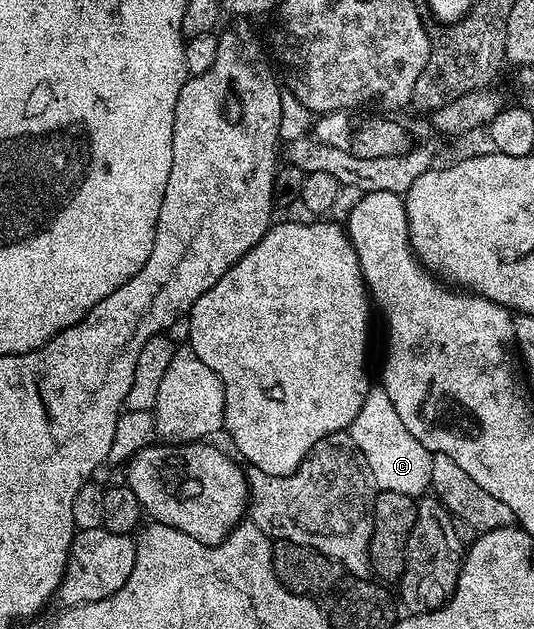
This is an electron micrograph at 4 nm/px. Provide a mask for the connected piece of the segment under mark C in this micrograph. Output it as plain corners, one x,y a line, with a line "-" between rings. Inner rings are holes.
369,386
366,401
362,401
362,409
358,409
358,417
354,417
350,433
354,437
354,445
362,449
362,457
366,459
366,465
370,465
370,473
379,490
420,497
431,488
433,452
410,437
398,413
394,413
394,405
390,405
390,397
386,397
383,386

